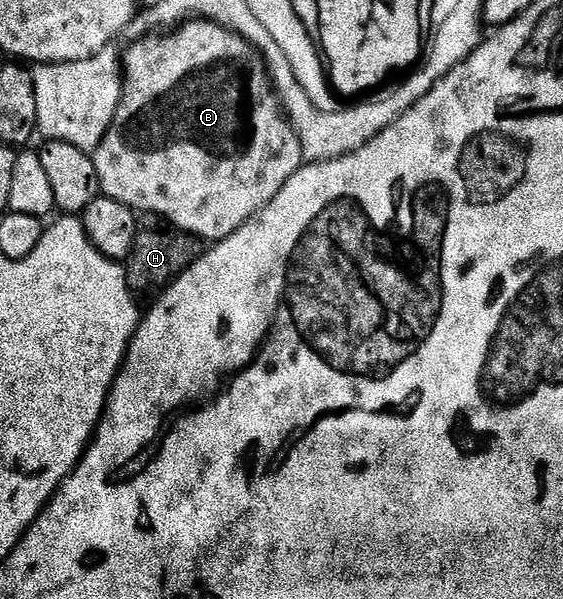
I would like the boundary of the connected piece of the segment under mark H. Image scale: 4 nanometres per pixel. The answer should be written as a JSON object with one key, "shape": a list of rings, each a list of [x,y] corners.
{"shape":[[[145,213],[138,218],[139,230],[133,243],[131,256],[125,262],[127,286],[132,294],[152,293],[158,295],[170,287],[178,277],[205,252],[200,238],[184,229],[178,229],[172,221],[158,217],[156,213]]]}

